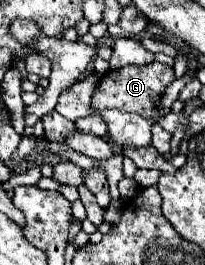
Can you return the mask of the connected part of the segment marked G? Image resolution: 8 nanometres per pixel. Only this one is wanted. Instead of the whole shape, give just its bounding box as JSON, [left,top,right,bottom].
[92,63,174,119]

